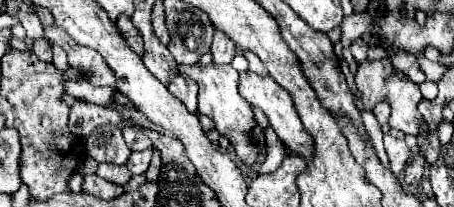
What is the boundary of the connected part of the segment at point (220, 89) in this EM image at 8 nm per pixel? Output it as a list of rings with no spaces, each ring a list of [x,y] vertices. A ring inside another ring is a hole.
[[[194,64],[194,66],[178,66],[178,70],[198,84],[198,112],[208,116],[216,124],[216,130],[230,140],[242,164],[254,166],[258,162],[262,144],[254,134],[256,118],[254,118],[252,106],[246,104],[244,98],[238,94],[238,72],[230,64],[222,64],[222,66],[210,64],[206,68],[200,68]]]

